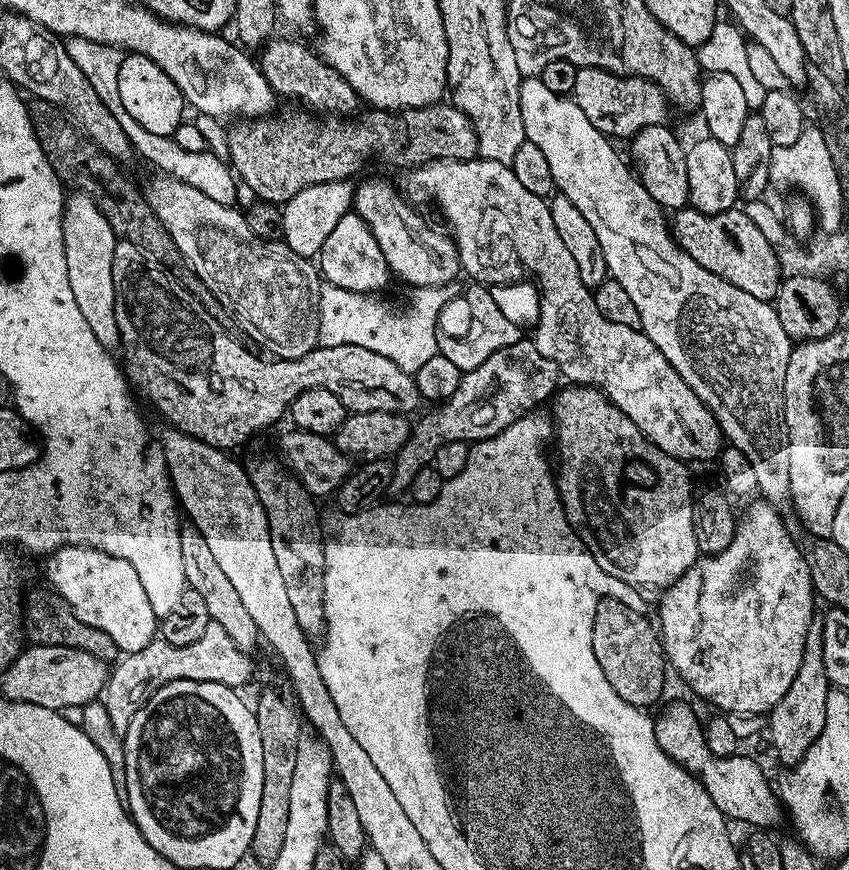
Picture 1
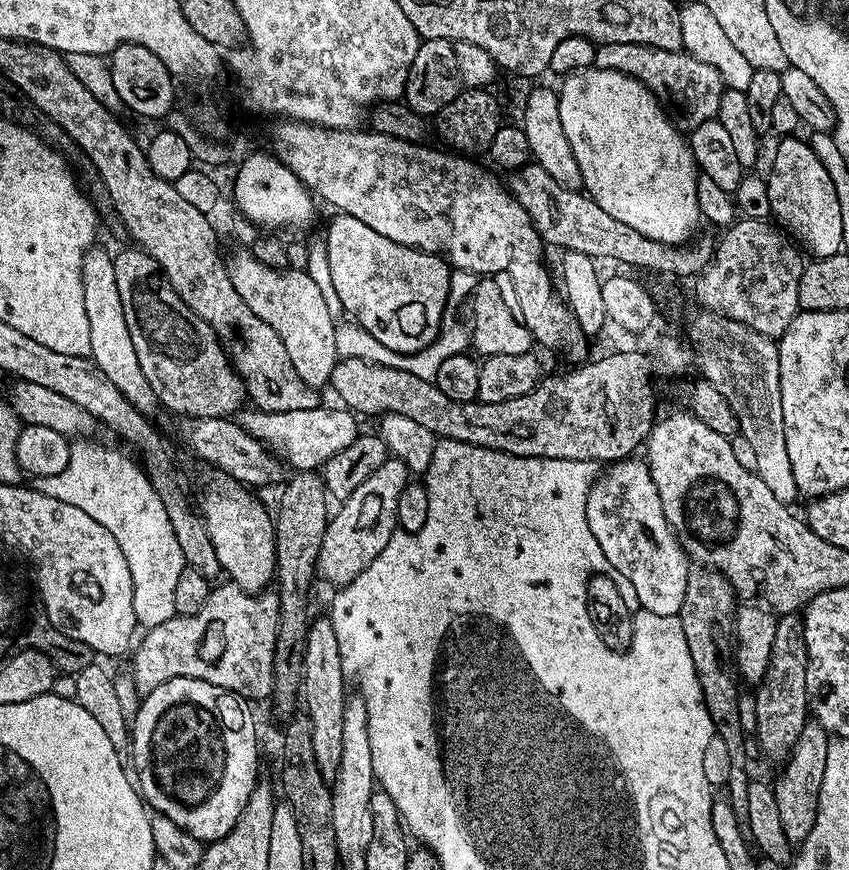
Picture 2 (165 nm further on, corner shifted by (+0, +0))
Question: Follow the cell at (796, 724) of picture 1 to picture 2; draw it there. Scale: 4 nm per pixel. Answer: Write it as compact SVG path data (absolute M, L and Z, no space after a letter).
M808 722L794 742L792 751L783 761L784 769L780 777L774 780L776 797L778 798L778 814L782 817L782 830L786 830L786 838L793 846L803 844L806 834L814 830L816 811L818 810L818 794L822 794L822 774L826 774L826 754L830 733L815 722Z

